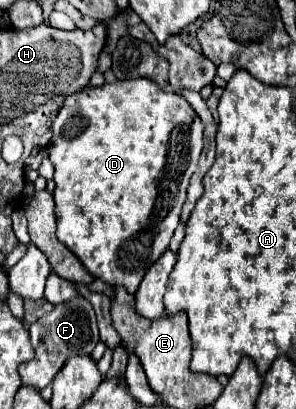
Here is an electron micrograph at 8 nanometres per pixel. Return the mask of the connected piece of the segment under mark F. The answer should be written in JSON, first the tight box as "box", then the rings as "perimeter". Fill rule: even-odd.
{"box":[18,296,98,390],"perimeter":[[[76,296],[66,304],[54,306],[50,314],[36,320],[30,326],[30,336],[32,336],[32,346],[36,350],[36,358],[22,364],[18,372],[24,384],[30,384],[42,390],[54,380],[54,374],[62,370],[62,364],[66,364],[70,356],[88,356],[98,344],[98,326],[96,326],[94,308],[86,298]]]}

